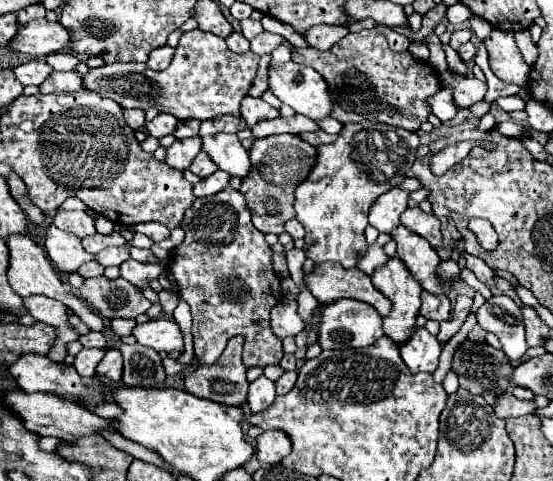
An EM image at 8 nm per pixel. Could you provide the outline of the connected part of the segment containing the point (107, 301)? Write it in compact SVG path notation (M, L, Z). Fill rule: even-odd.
M87 278L81 288L81 298L89 302L103 318L137 318L151 308L143 292L123 278Z

